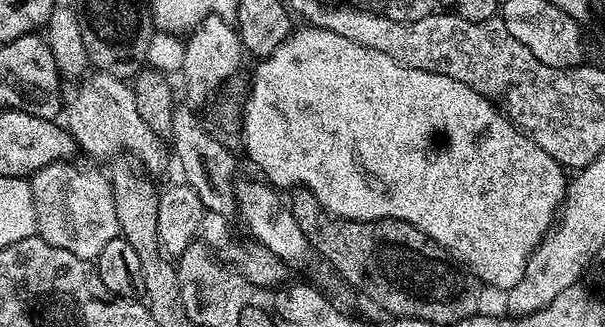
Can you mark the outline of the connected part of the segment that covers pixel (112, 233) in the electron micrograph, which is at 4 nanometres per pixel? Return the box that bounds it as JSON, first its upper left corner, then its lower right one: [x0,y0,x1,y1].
[29,163,119,262]

